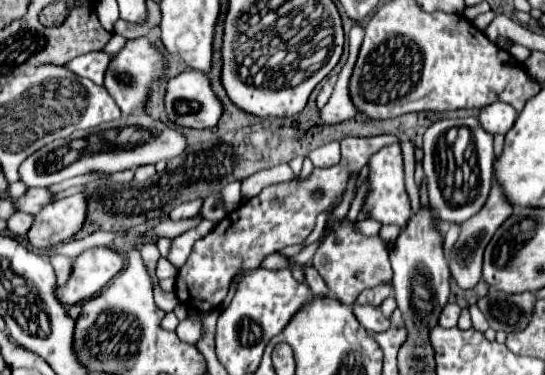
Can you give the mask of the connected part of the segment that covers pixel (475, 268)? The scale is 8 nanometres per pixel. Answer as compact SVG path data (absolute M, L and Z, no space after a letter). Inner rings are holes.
M493 184L489 198L485 202L485 206L481 208L481 212L477 212L473 218L469 218L467 222L461 224L461 234L459 240L455 242L455 246L449 252L449 268L451 268L451 278L457 282L457 286L461 290L471 290L477 286L477 282L481 280L481 266L483 266L483 250L489 244L489 240L493 238L493 234L497 232L497 228L511 216L513 208L509 208L509 204L505 204L505 196L501 196L501 190L497 188L497 184Z

